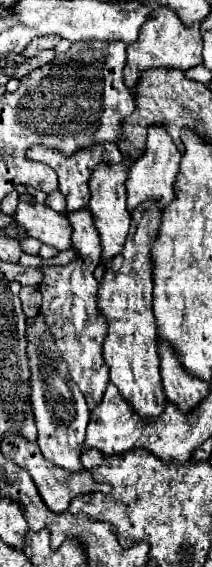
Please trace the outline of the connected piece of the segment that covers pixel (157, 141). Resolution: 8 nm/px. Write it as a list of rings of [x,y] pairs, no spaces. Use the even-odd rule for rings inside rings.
[[[148,128],[148,140],[146,140],[144,156],[132,164],[130,178],[126,182],[128,210],[132,210],[134,206],[138,206],[146,200],[152,200],[152,198],[160,202],[160,208],[164,208],[166,204],[170,204],[174,200],[174,180],[176,180],[176,174],[180,168],[180,156],[182,154],[174,146],[168,132],[164,132],[164,128]]]

